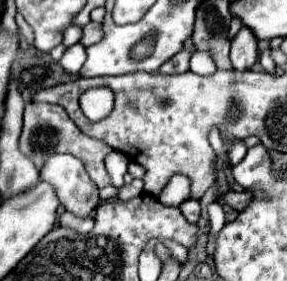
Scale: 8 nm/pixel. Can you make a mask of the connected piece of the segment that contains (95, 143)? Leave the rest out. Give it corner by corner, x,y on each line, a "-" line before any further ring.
28,103
26,105
24,129
20,135
20,149
24,155
28,155
34,161
34,165
38,169
46,161
46,157
50,157
54,153
70,153
84,163
90,179
96,181
98,189
110,185
110,177
108,177
108,173
104,173
104,157
108,153
112,153
114,149
110,145
98,141
98,139
84,135
60,105
50,105
50,103

